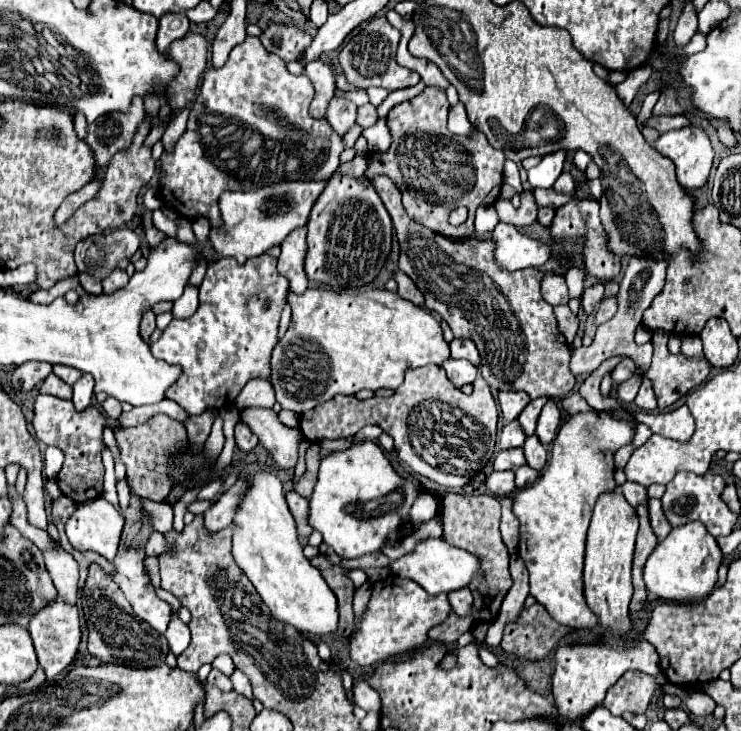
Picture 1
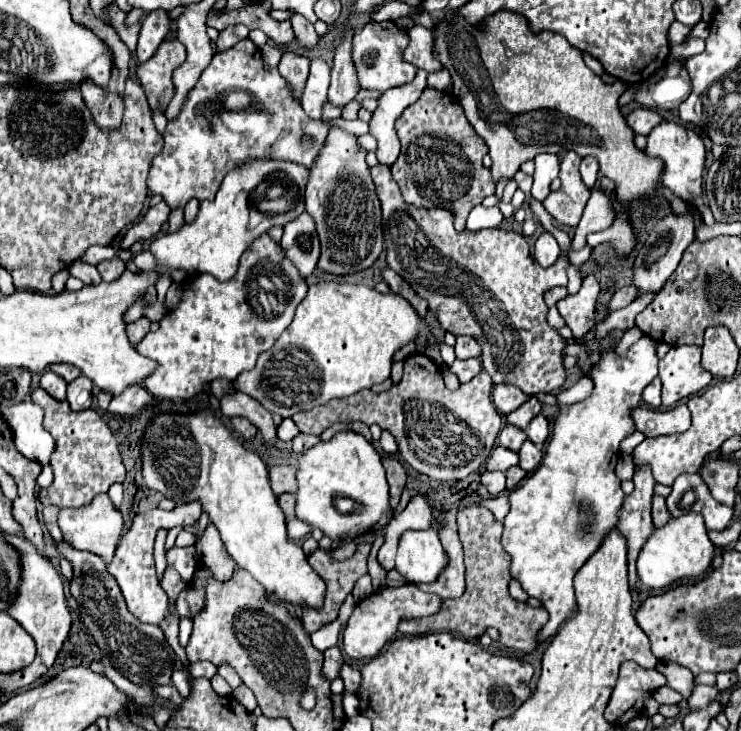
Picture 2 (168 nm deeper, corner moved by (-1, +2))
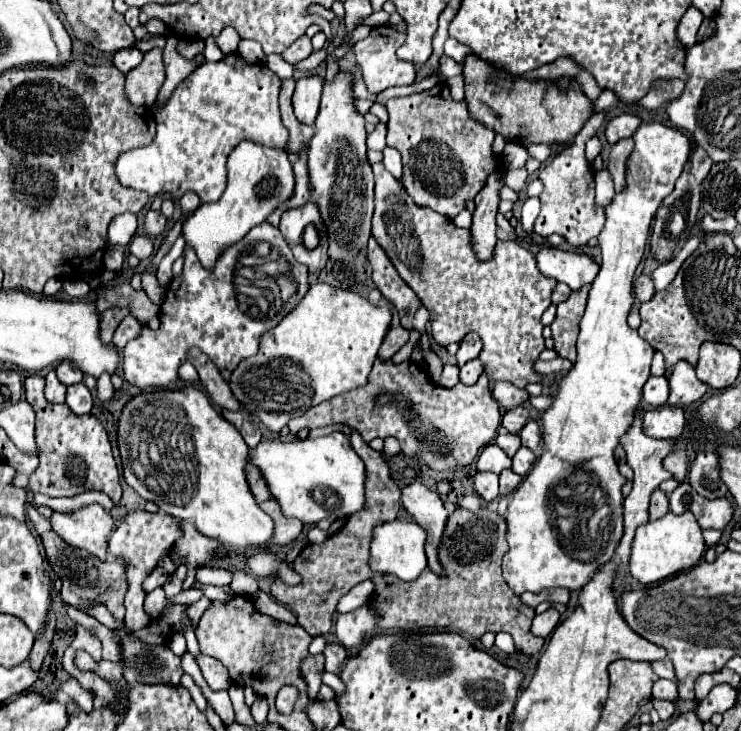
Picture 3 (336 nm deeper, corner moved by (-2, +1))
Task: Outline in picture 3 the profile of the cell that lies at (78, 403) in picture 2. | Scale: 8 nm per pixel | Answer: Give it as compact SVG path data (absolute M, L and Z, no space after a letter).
M76 383L68 387L66 393L66 405L76 413L76 415L86 415L92 409L92 397L90 391L86 389L84 383Z

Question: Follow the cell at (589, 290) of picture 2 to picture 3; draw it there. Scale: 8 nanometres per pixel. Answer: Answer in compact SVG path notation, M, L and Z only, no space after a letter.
M584 285L582 289L572 291L566 301L558 303L556 319L550 325L552 339L554 339L554 351L558 353L558 357L576 361L578 325L580 325L580 317L588 301L588 291L590 291L590 285Z

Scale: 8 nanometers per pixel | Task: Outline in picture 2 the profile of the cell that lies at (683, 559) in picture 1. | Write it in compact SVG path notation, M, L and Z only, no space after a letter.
M685 514L679 518L671 518L663 528L657 528L647 544L643 546L639 560L637 560L637 574L639 580L653 588L661 590L671 586L677 580L703 580L711 570L711 562L715 558L715 546L707 536L707 528L703 516L699 514Z

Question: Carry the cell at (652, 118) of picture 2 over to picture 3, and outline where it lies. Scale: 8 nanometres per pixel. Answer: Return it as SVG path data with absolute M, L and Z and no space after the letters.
M620 115L620 117L612 119L606 125L606 139L608 139L608 143L614 145L618 139L630 137L636 131L638 125L640 125L640 119L634 117L634 115Z

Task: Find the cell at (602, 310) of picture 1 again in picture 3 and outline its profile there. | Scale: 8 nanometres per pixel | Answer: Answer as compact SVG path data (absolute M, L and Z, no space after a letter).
M640 275L634 281L634 295L638 301L650 301L654 297L656 289L654 289L654 281L650 275Z

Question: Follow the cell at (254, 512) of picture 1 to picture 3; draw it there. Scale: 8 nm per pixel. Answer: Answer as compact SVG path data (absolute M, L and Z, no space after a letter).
M196 385L180 387L174 391L152 391L138 393L130 397L124 405L118 419L118 449L122 461L122 479L130 485L142 499L154 501L164 513L174 519L194 521L194 527L222 545L234 547L238 551L250 553L246 565L258 577L280 577L286 585L298 585L300 577L292 571L290 563L278 561L274 553L266 549L266 543L272 537L272 519L258 507L254 495L246 483L246 457L248 445L240 437L240 433L232 427L232 423L224 421L224 417L212 407L208 395Z

